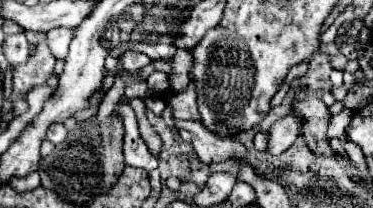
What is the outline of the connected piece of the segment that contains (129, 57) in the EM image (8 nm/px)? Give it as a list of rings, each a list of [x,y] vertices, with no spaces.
[[[128,50],[126,53],[122,53],[120,61],[124,63],[124,69],[126,69],[126,71],[136,73],[138,69],[142,69],[144,65],[148,65],[148,63],[150,63],[150,57],[146,57],[143,53]]]

